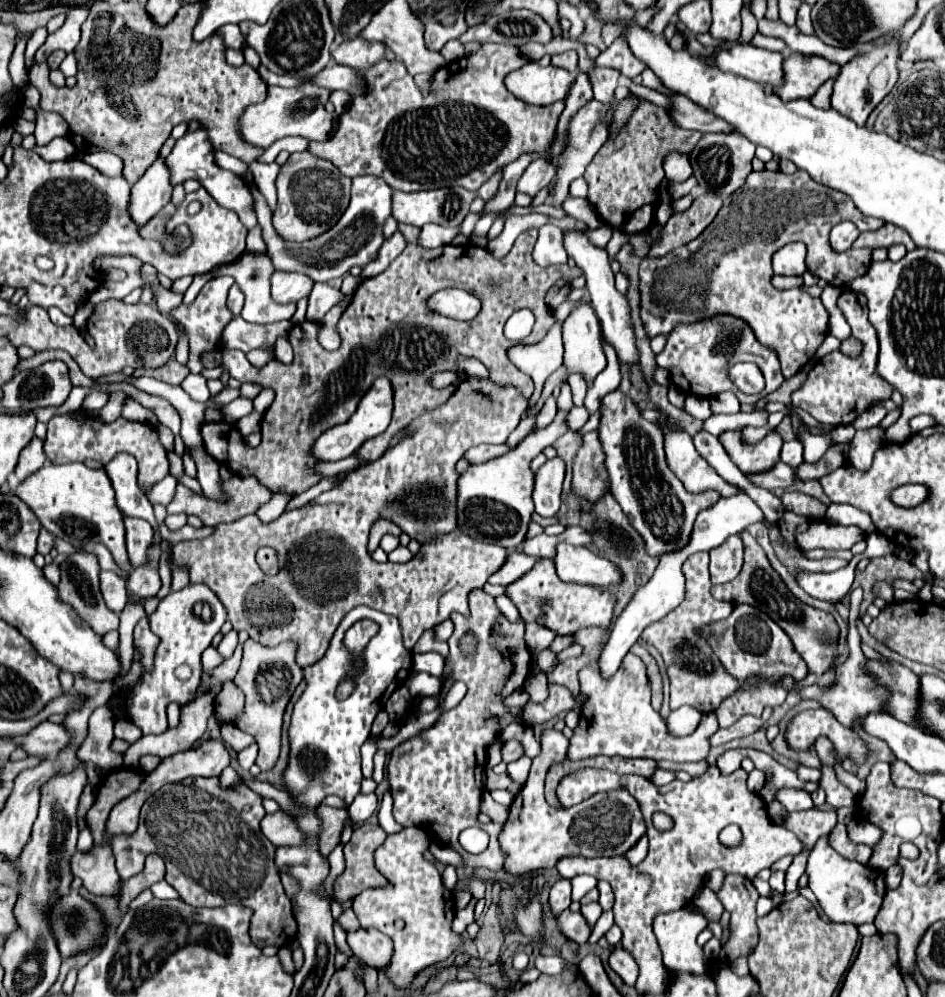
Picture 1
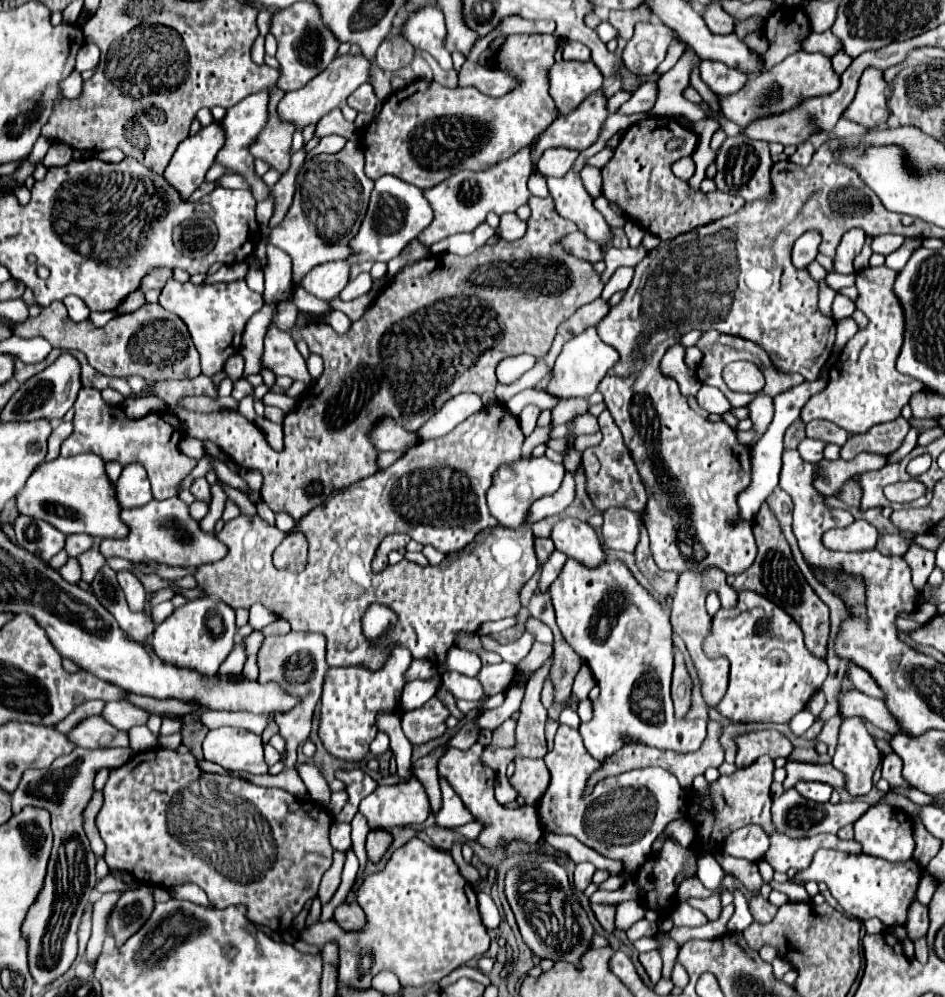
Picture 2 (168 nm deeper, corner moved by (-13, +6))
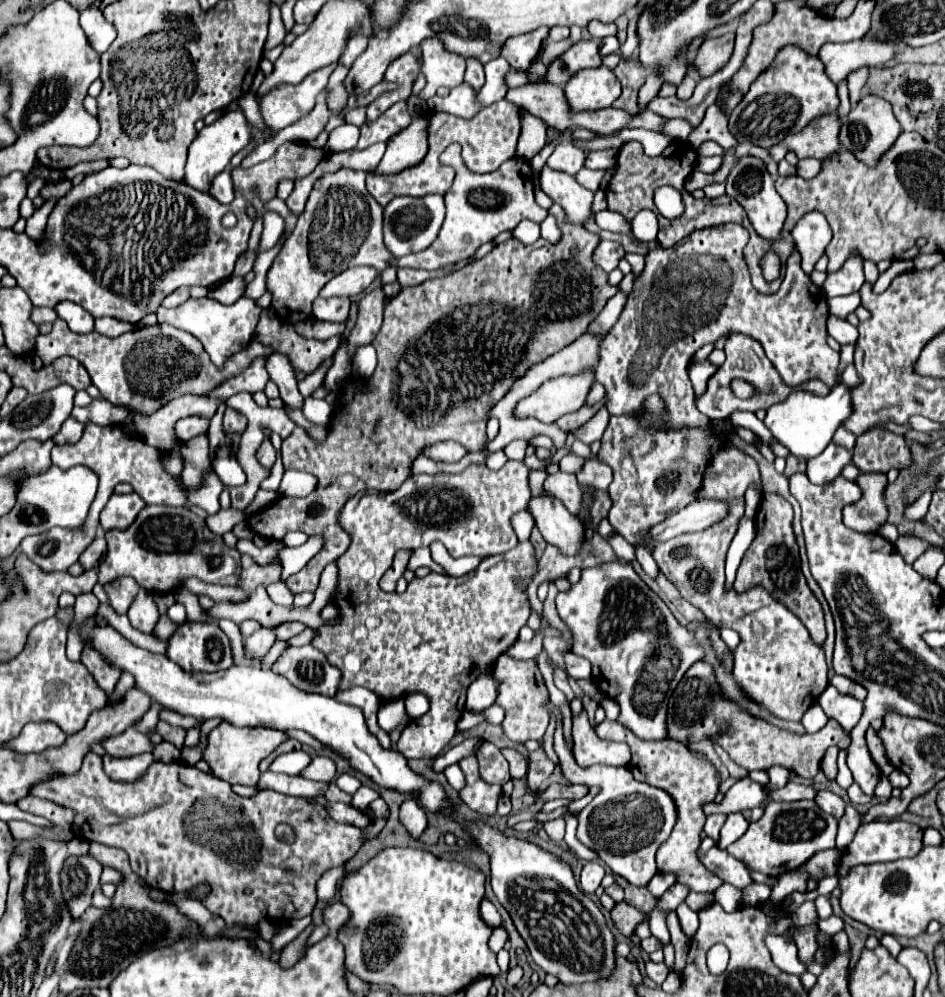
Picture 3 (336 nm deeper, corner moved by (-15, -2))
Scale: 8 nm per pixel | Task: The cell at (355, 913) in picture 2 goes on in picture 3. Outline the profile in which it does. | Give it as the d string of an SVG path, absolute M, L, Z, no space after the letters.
M336 902L336 904L330 904L326 906L324 910L324 924L332 930L332 932L338 932L342 926L346 926L350 922L350 910L348 906L344 906L342 902Z

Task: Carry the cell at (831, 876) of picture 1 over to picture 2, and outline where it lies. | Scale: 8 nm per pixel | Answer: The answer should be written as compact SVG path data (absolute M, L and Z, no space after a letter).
M818 850L810 868L796 874L796 882L824 882L838 904L850 916L866 922L868 918L878 918L888 928L904 926L908 908L916 900L916 890L922 878L922 866L910 858L906 862L888 862L866 854L844 854L836 850Z

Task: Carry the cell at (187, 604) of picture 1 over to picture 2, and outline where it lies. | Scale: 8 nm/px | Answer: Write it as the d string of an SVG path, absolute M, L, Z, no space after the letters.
M212 596L190 600L186 606L176 608L172 616L168 616L162 624L156 626L152 634L152 646L162 660L170 664L178 664L180 668L198 668L202 674L218 672L220 664L234 648L234 610Z

